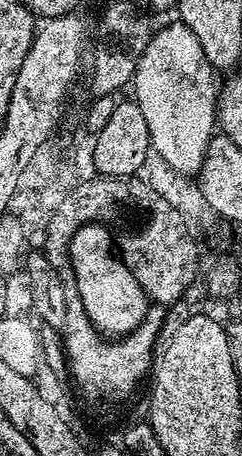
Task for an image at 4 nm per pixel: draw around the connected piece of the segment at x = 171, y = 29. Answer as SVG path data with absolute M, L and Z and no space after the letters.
M174 20L162 29L160 27L137 60L136 74L131 81L133 99L147 121L150 145L154 153L160 155L178 174L193 176L200 173L206 150L215 135L219 91L215 75L217 75L216 69L207 61L203 46L200 45L195 34L191 33L190 28L180 20Z

